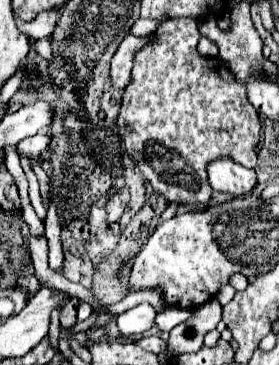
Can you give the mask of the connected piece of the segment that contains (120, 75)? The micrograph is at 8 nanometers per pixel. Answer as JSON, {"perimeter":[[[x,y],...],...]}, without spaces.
{"perimeter":[[[127,35],[123,39],[123,43],[119,45],[113,61],[111,61],[111,79],[113,85],[119,89],[125,89],[131,81],[131,69],[133,69],[133,57],[137,53],[137,49],[145,47],[145,43],[153,41],[153,37],[135,37],[135,35]]]}

